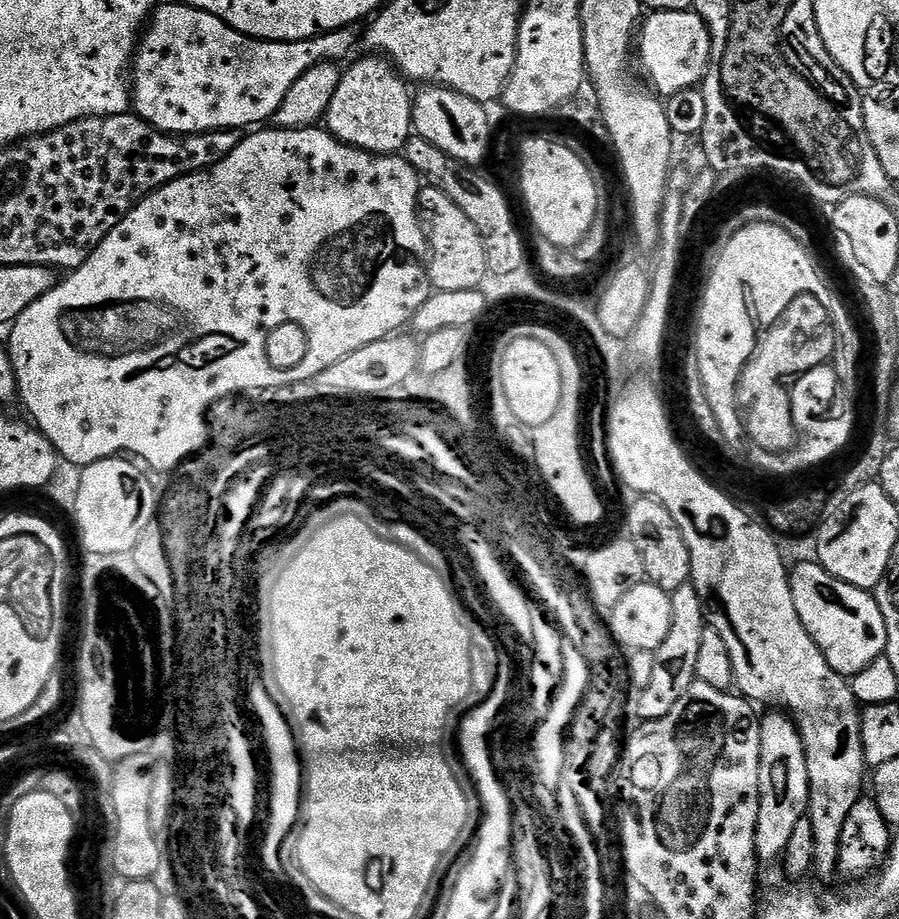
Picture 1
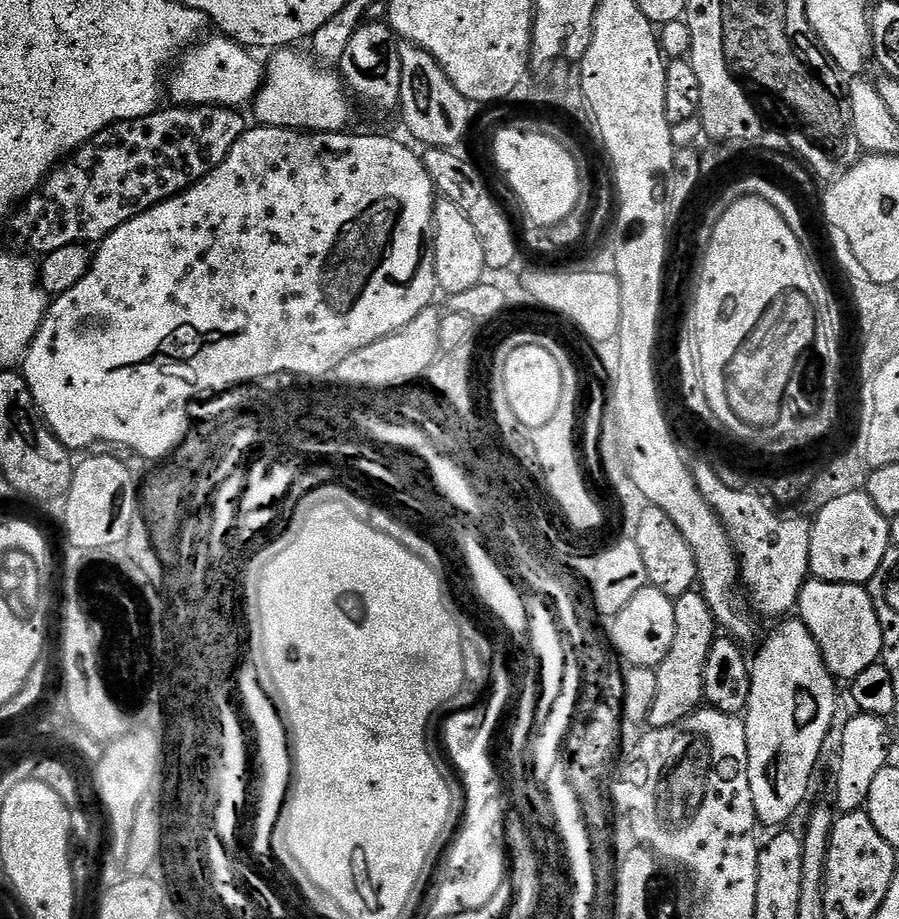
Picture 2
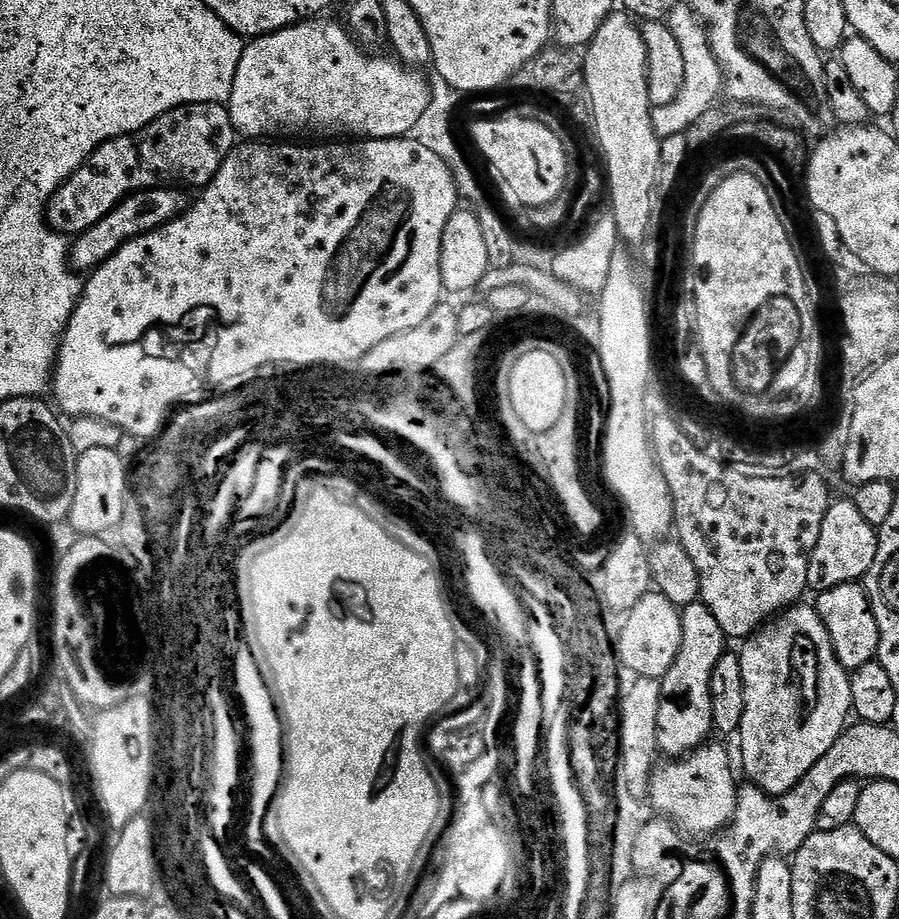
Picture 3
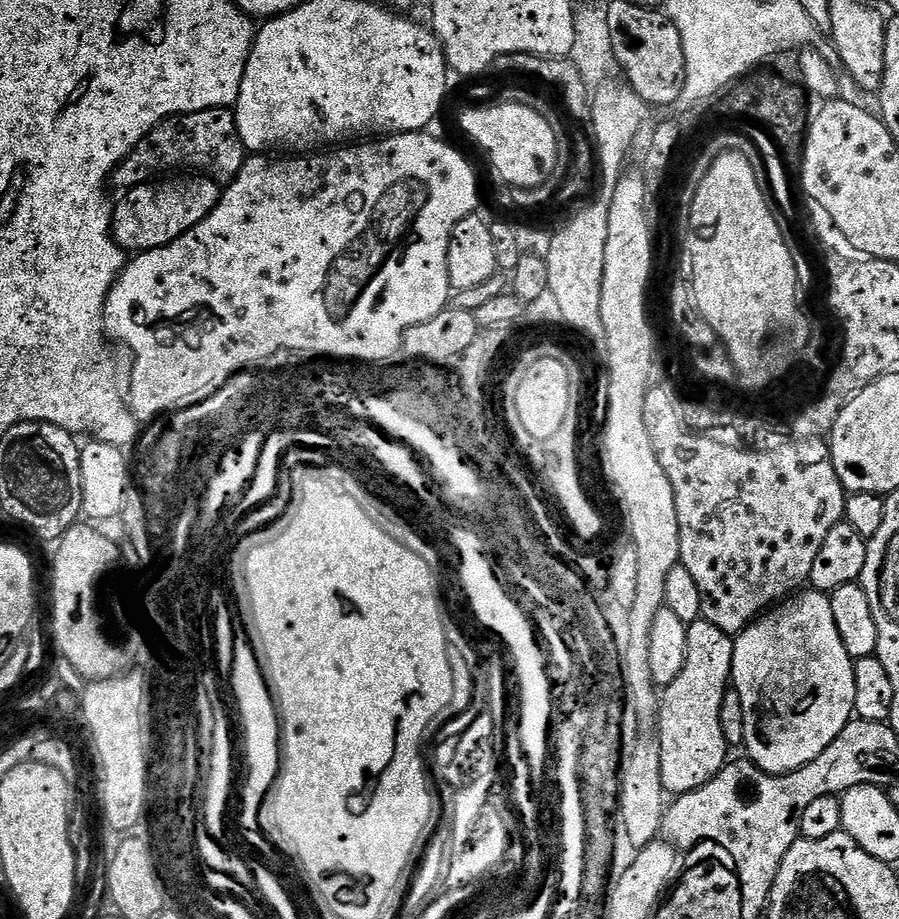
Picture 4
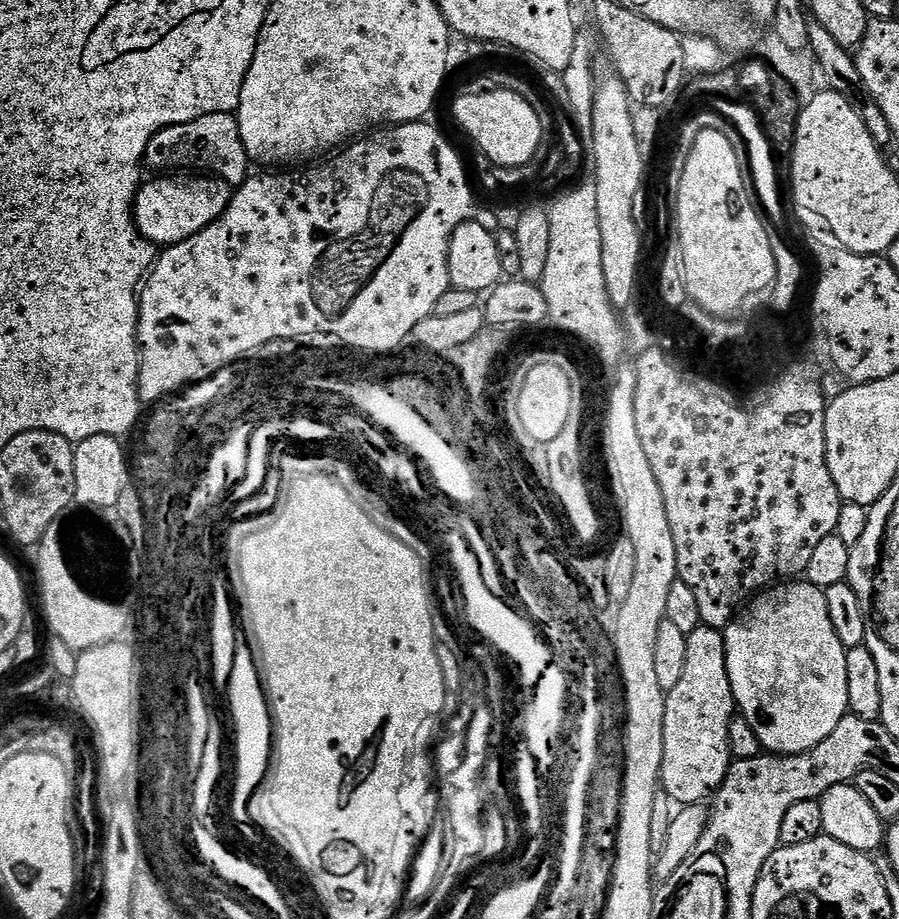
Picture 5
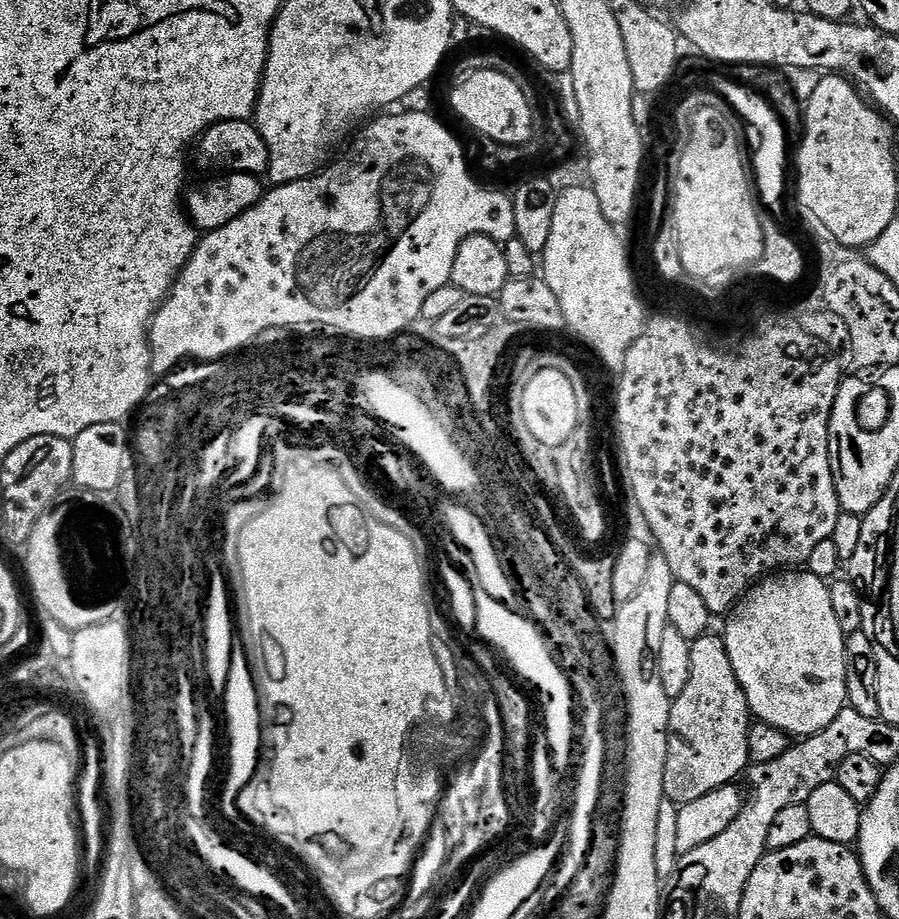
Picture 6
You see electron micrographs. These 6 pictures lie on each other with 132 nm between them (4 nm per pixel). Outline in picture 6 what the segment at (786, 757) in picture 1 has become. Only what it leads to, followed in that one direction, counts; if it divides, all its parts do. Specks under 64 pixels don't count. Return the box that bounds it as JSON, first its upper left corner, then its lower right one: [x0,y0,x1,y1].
[722,570,848,738]

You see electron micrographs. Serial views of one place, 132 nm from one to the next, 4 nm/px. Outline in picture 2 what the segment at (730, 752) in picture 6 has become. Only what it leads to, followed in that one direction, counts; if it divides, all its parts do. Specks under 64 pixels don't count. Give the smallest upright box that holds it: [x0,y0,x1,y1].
[646,590,718,729]

